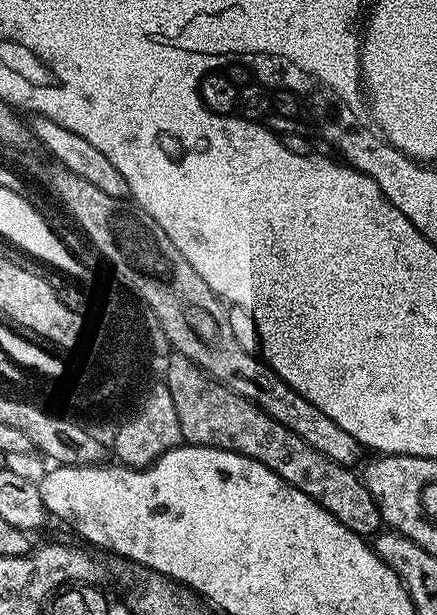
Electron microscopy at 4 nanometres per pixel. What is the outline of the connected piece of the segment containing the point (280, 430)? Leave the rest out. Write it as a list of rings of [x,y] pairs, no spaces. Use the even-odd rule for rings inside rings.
[[[178,353],[172,356],[167,363],[165,386],[169,389],[169,397],[173,397],[173,409],[177,409],[177,421],[186,444],[249,456],[251,460],[277,473],[289,485],[301,489],[301,493],[337,517],[341,525],[361,536],[374,536],[384,526],[377,501],[362,478],[358,474],[354,475],[352,468],[343,467],[337,461],[323,456],[285,425],[270,418],[258,404],[219,382],[193,360]]]

